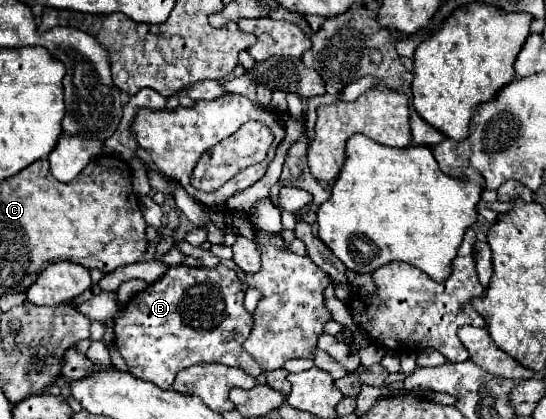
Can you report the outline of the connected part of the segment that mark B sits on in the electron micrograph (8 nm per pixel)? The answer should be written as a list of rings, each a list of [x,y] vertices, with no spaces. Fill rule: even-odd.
[[[222,263],[212,269],[176,265],[176,267],[170,267],[162,279],[158,279],[156,283],[150,283],[144,291],[136,293],[126,303],[122,317],[118,317],[114,325],[114,335],[116,335],[114,343],[120,355],[126,359],[130,373],[158,385],[160,389],[170,389],[178,371],[198,363],[224,363],[230,367],[238,367],[252,377],[258,377],[262,373],[258,363],[242,347],[252,331],[252,325],[254,325],[254,319],[244,309],[242,281],[238,279],[234,269]]]

